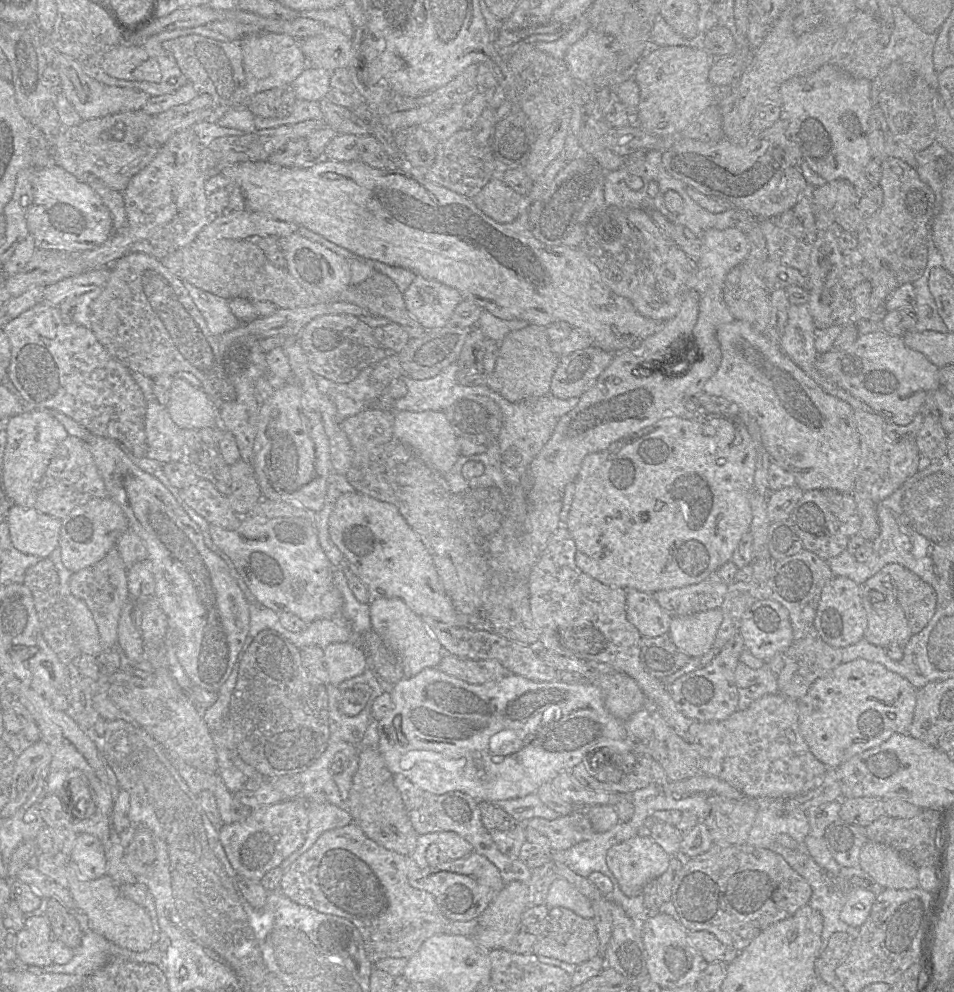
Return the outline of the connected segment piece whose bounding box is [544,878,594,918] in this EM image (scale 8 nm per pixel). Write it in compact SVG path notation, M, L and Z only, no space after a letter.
M557 878L548 890L545 906L549 909L564 907L583 918L593 918L591 900L563 878Z

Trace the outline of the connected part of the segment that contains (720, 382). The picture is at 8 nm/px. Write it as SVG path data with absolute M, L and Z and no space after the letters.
M734 318L730 323L719 325L716 338L720 344L722 360L716 373L706 382L703 393L723 397L754 417L772 462L791 473L795 485L804 491L832 489L851 493L860 451L852 406L824 391L783 352L779 343L771 342L764 333L756 331L747 322Z

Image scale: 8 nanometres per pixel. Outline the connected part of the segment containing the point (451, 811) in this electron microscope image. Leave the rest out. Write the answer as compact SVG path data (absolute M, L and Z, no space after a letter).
M394 774L393 780L401 795L411 824L419 836L444 831L454 832L468 841L473 846L474 852L486 857L499 869L505 885L513 881L529 883L531 873L528 867L519 858L508 857L498 850L490 832L481 821L478 800L459 791L434 795L418 788L400 774Z

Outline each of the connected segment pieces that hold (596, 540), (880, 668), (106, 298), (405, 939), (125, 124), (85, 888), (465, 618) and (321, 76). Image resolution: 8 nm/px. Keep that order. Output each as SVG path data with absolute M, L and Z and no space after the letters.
M722 414L722 415L708 415L703 419L694 419L689 420L679 416L668 416L660 421L657 421L653 425L646 427L637 433L627 437L625 439L619 440L613 444L611 444L608 448L602 451L598 451L588 455L582 462L580 470L575 478L575 492L573 496L573 501L571 505L571 509L569 511L569 515L565 524L565 527L569 531L572 536L575 545L576 545L576 553L575 553L575 563L579 567L581 571L591 576L592 578L598 580L599 582L611 586L611 587L619 587L623 589L633 588L641 592L646 593L654 593L662 590L668 590L673 588L680 588L692 584L697 584L706 578L708 578L712 573L716 573L716 571L725 563L727 563L731 557L735 549L737 548L740 539L742 536L749 531L750 524L752 521L752 508L751 508L751 491L753 490L754 485L754 476L756 471L756 459L757 453L754 447L753 440L747 431L746 426L742 422L736 414Z
M855 659L840 663L832 671L818 678L798 700L799 731L812 754L829 769L837 769L853 756L887 741L893 734L908 734L916 706L917 689L899 674L883 665Z
M128 253L106 268L108 280L89 306L90 329L105 351L131 372L149 378L173 376L180 371L189 372L202 382L201 388L212 402L222 404L232 400L235 391L224 374L219 336L213 335L208 329L205 319L185 289L184 282L170 273L160 260L144 253Z
M351 822L345 827L324 832L285 870L279 889L297 904L351 921L362 936L367 957L372 964L376 964L388 958L409 959L427 939L448 931L451 921L441 912L434 896L409 884L413 873L419 871L411 857L380 846Z
M139 109L83 120L77 125L64 128L53 140L53 162L73 174L77 179L93 175L108 187L123 192L130 179L146 167L161 148L149 146L142 139L152 118L153 116Z
M71 861L67 867L67 888L69 889L77 910L85 914L90 930L102 935L119 947L135 952L149 949L156 941L157 934L147 911L120 893L120 885L107 874L98 879L84 879L77 865Z
M358 492L344 493L335 501L328 524L332 542L356 568L368 590L370 603L400 598L421 617L432 617L452 626L492 631L483 610L465 615L454 608L429 551L394 505Z
M308 67L292 84L297 99L318 102L325 99L332 75L333 72Z

